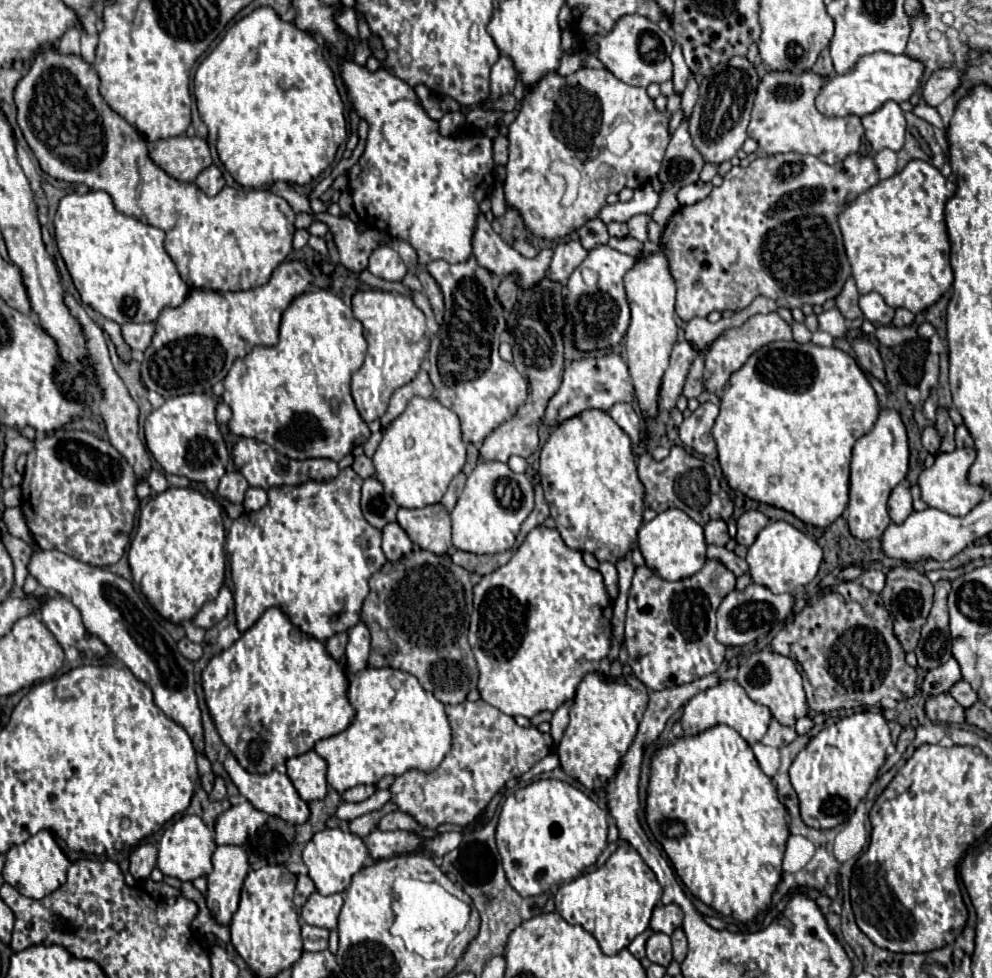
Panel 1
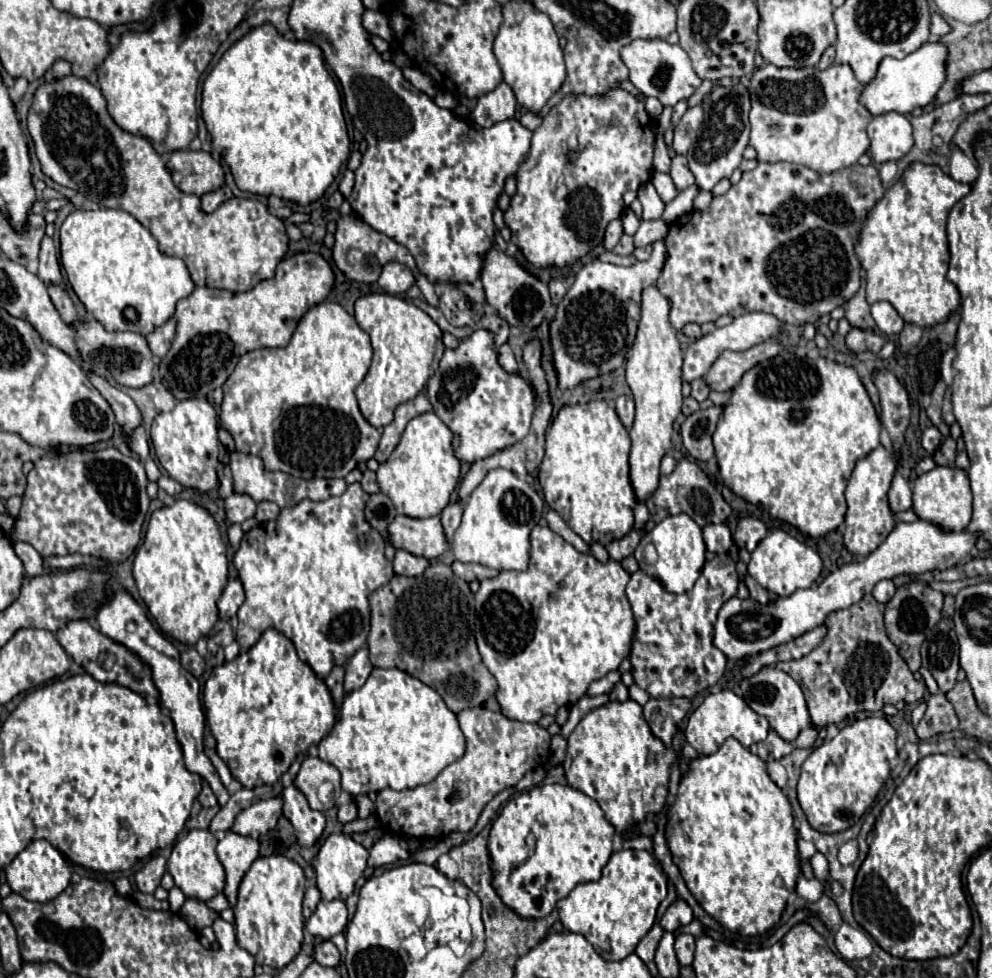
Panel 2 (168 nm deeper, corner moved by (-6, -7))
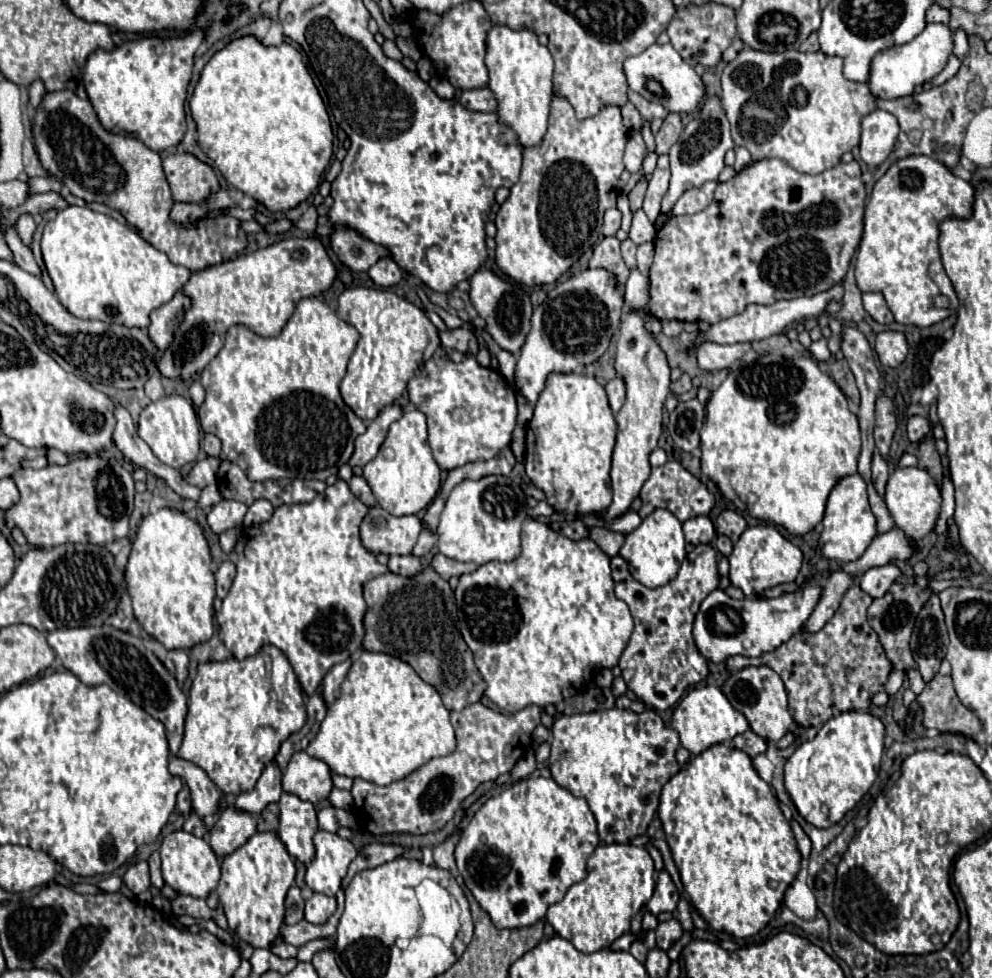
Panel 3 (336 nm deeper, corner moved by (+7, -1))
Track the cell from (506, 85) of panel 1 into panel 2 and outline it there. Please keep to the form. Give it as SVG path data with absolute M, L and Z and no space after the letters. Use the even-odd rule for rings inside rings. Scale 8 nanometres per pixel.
M500 83L492 93L486 93L476 101L472 117L478 125L490 127L498 121L514 117L514 111L516 111L516 97L506 83Z

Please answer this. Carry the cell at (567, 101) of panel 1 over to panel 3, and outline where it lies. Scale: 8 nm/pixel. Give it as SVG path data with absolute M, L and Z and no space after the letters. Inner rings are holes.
M553 97L549 113L549 131L541 145L525 147L523 169L519 181L511 187L507 201L501 205L495 225L497 225L497 249L495 261L503 273L523 285L545 285L555 283L587 249L591 249L601 235L603 213L615 207L617 181L625 171L623 151L629 141L629 129L623 125L621 109L617 105L603 107L595 117L577 119L571 103L565 97Z

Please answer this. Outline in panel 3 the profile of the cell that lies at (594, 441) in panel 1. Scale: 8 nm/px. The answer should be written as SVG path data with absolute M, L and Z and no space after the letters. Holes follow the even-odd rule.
M553 373L547 379L525 433L525 471L557 513L601 515L609 509L613 501L609 469L615 433L617 423L601 383L579 373Z

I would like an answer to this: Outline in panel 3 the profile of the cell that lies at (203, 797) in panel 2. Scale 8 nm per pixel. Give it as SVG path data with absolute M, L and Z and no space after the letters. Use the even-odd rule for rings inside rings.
M183 787L183 789L179 791L175 811L181 813L181 815L189 815L189 813L191 813L191 795L189 795L189 787Z

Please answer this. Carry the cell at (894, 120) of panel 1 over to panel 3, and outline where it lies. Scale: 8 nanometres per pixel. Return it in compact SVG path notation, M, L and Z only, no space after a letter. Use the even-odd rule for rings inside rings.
M875 109L861 121L861 159L869 167L879 167L899 135L899 123L883 109Z

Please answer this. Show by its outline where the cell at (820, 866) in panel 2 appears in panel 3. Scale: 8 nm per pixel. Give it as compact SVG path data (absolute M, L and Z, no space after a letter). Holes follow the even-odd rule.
M793 821L793 833L795 833L795 839L797 839L797 847L799 847L799 853L803 855L803 859L809 859L809 853L811 853L811 841L809 837L803 833L803 829Z

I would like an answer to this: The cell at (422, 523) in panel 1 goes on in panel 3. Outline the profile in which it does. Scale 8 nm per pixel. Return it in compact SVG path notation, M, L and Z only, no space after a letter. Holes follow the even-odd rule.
M375 505L361 523L361 541L375 555L409 555L421 529L423 521L417 515L395 517Z

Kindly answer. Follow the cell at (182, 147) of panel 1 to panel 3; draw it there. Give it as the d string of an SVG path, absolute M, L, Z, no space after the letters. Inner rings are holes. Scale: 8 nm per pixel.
M169 153L163 159L163 169L175 201L201 201L219 191L215 171L191 153Z

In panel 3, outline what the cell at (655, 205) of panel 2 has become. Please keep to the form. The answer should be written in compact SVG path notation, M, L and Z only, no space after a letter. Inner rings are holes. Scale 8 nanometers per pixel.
M637 209L633 213L632 223L629 231L629 238L636 244L640 245L645 242L651 242L656 236L654 226L649 223L647 215L643 209Z

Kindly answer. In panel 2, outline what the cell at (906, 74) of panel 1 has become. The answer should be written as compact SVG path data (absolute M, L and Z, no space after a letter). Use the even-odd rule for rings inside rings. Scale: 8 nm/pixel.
M940 41L926 43L918 51L906 55L904 59L886 57L880 63L874 81L864 87L860 101L872 115L882 115L888 111L910 113L916 107L926 107L936 97L942 83L946 81L946 71L944 71L946 61L948 61L948 51L944 51L944 43Z

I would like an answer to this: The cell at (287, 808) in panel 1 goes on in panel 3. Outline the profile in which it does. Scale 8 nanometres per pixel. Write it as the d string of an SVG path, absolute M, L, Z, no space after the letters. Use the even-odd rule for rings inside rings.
M283 793L279 799L279 839L287 851L305 865L315 855L313 835L317 831L317 811L311 803L301 801L291 793Z

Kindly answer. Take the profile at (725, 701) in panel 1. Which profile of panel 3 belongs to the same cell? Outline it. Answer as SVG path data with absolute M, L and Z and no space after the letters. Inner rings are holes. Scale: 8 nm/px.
M705 685L705 687L691 689L681 699L677 709L673 711L671 727L679 733L681 745L697 755L697 753L701 753L703 749L715 745L715 743L721 743L721 741L731 743L731 739L735 735L745 733L749 729L749 721L745 719L743 713L733 709L733 705L727 701L727 697L721 693L721 689L717 689L713 685Z

